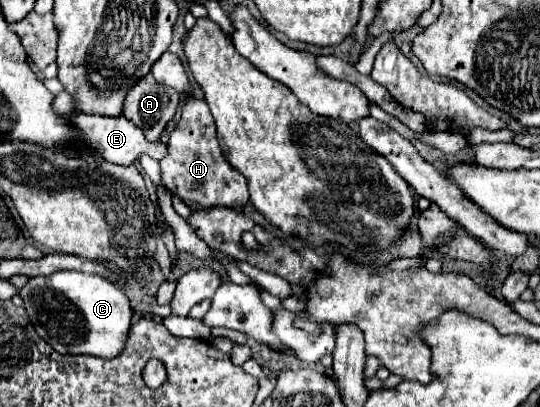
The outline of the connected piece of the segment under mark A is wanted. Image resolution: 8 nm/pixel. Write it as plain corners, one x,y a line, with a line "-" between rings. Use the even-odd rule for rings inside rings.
151,74
143,76
139,84
135,84
123,108
123,116
145,130
149,140
159,140
165,124
175,116
179,106
179,92
159,84

